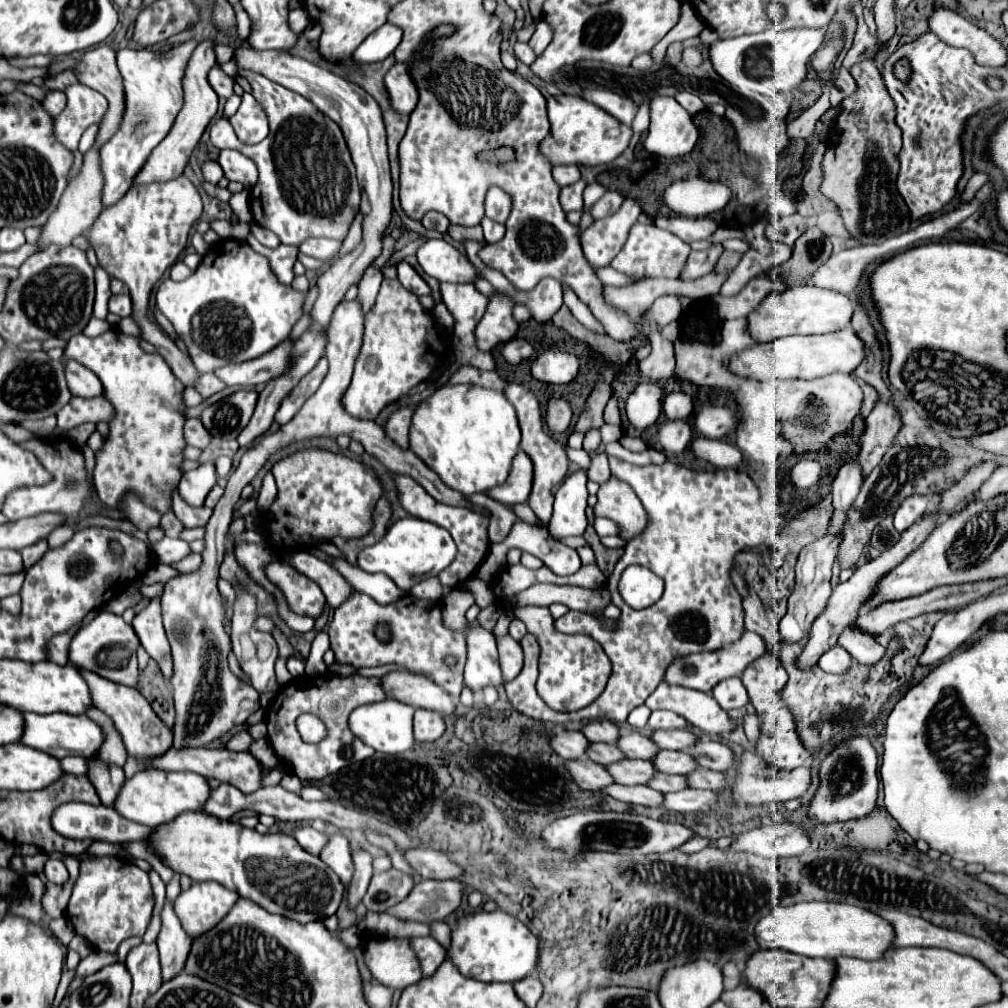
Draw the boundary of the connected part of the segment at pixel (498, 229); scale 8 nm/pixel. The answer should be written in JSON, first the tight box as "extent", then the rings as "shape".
{"extent":[481,217,505,243],"shape":[[[487,217],[481,221],[481,227],[483,227],[483,233],[485,233],[485,241],[487,243],[497,243],[505,235],[505,225],[495,223],[495,221],[487,219]]]}

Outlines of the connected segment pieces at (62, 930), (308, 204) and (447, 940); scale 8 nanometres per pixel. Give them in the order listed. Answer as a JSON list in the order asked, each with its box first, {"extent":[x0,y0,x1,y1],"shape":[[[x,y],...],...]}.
[{"extent":[49,917,75,947],"shape":[[[65,917],[53,919],[53,921],[49,923],[49,929],[51,929],[51,933],[53,933],[65,947],[67,947],[69,941],[75,937],[75,931],[73,931],[73,927],[71,927],[71,921],[67,921]]]},{"extent":[209,69,359,247],"shape":[[[243,69],[243,73],[239,75],[249,81],[249,85],[253,87],[255,99],[267,111],[269,135],[257,145],[233,143],[233,131],[225,127],[225,119],[213,121],[209,125],[209,135],[211,135],[211,143],[217,149],[237,149],[257,165],[259,181],[251,189],[251,195],[249,195],[249,205],[251,205],[255,223],[273,231],[279,237],[279,241],[285,245],[299,247],[309,237],[327,237],[327,239],[343,241],[359,211],[359,185],[355,179],[355,165],[351,161],[351,155],[347,153],[347,145],[343,141],[341,129],[319,109],[315,109],[315,115],[313,115],[313,103],[301,97],[299,93],[289,91],[283,85],[269,81],[267,77],[255,71]]]},{"extent":[431,923,451,949],"shape":[[[431,923],[431,937],[435,937],[445,949],[451,947],[451,927],[447,923]]]}]

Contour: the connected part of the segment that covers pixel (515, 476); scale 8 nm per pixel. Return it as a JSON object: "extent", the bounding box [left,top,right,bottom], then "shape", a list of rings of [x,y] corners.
{"extent":[485,453,531,505],"shape":[[[517,453],[513,457],[507,481],[499,487],[493,487],[491,491],[485,491],[485,495],[503,505],[513,505],[513,503],[525,503],[529,491],[531,491],[531,461],[527,461],[523,453]]]}

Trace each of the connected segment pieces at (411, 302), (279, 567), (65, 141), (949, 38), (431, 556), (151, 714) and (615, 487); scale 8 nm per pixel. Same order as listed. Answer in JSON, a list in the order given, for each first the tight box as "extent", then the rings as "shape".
[{"extent":[343,279,451,419],"shape":[[[383,279],[379,289],[379,301],[375,309],[365,317],[363,347],[355,361],[355,371],[343,403],[347,411],[359,419],[377,419],[377,415],[407,393],[413,385],[425,381],[435,369],[443,367],[451,357],[447,337],[435,329],[431,313],[421,307],[417,295],[407,291],[399,281]]]},{"extent":[267,559,325,617],"shape":[[[283,559],[267,565],[267,575],[275,585],[279,585],[283,589],[283,593],[295,613],[311,615],[311,617],[321,615],[325,595],[315,581],[297,573]]]},{"extent":[53,83,109,151],"shape":[[[79,83],[69,85],[65,89],[65,95],[67,105],[53,119],[53,135],[63,147],[77,151],[83,131],[89,125],[99,125],[103,121],[109,103],[101,93]]]},{"extent":[929,3,1007,69],"shape":[[[933,3],[931,15],[929,15],[929,27],[945,43],[953,47],[969,49],[975,61],[983,67],[999,69],[1007,65],[1007,51],[995,37],[975,27],[957,11],[947,9],[941,3]]]},{"extent":[357,517,455,593],"shape":[[[405,517],[393,523],[381,541],[361,549],[357,555],[357,565],[369,573],[389,575],[395,585],[407,593],[415,583],[435,577],[439,571],[443,571],[455,559],[455,553],[455,543],[443,527],[415,517]]]},{"extent":[83,671,171,761],"shape":[[[83,671],[83,677],[87,677],[87,685],[91,685],[91,695],[95,697],[95,705],[97,709],[101,709],[107,717],[111,717],[115,729],[119,731],[127,755],[137,759],[137,761],[149,761],[149,759],[157,759],[161,755],[165,755],[171,749],[171,729],[165,727],[165,723],[161,723],[161,719],[155,715],[155,711],[151,709],[149,701],[133,687],[127,685],[115,685],[113,681],[107,681],[103,677],[95,677],[95,673],[87,673]]]},{"extent":[595,477,649,541],"shape":[[[611,477],[599,487],[597,499],[595,515],[615,521],[621,539],[631,541],[647,529],[649,515],[627,483],[615,481],[615,477]]]}]

